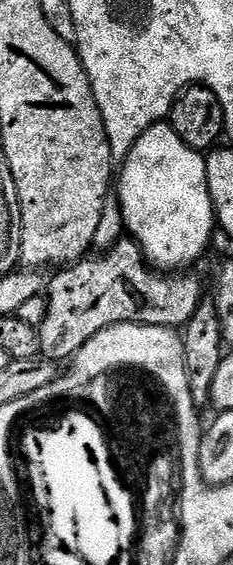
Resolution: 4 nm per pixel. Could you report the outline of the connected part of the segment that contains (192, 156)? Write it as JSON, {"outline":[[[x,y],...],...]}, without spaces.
{"outline":[[[159,123],[148,127],[148,131],[136,139],[121,165],[122,178],[116,181],[116,201],[122,210],[125,232],[138,242],[146,260],[159,271],[182,271],[190,267],[193,261],[200,260],[210,236],[216,233],[205,156],[199,150],[188,147],[188,143],[176,135],[170,124]]]}

